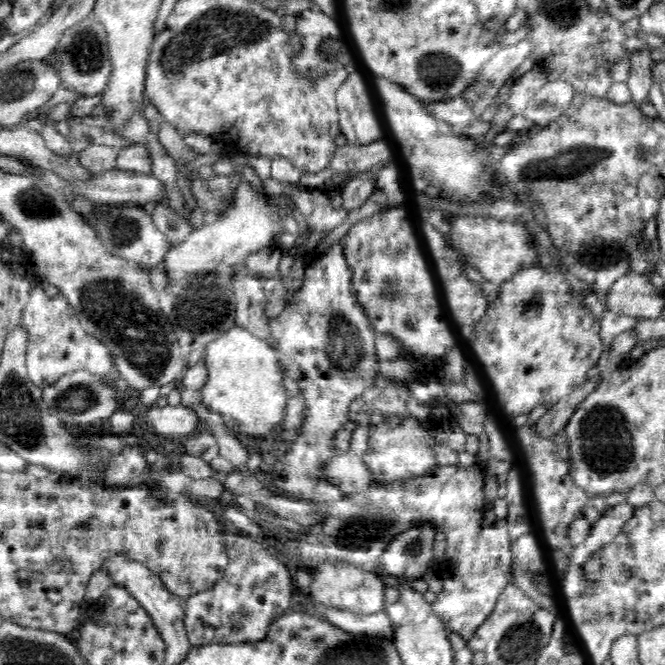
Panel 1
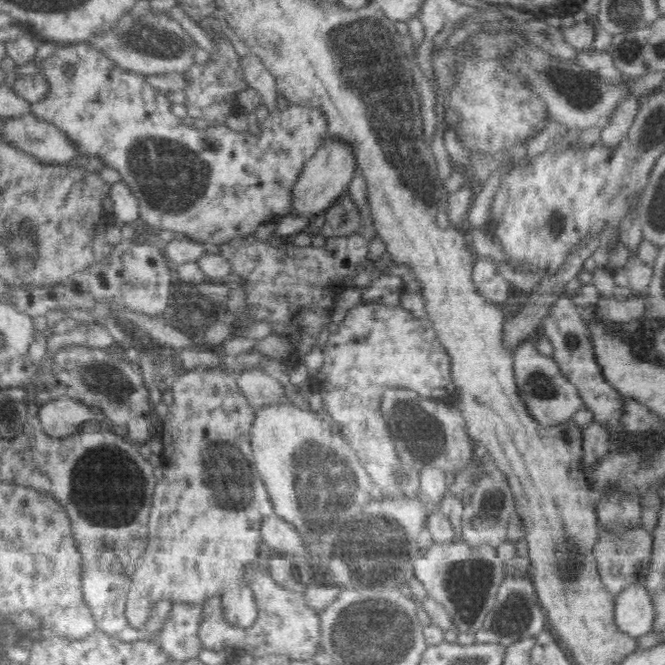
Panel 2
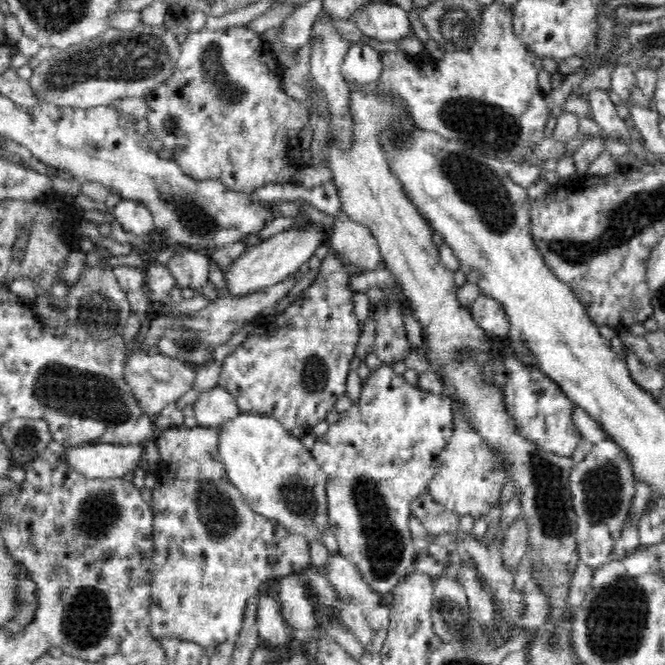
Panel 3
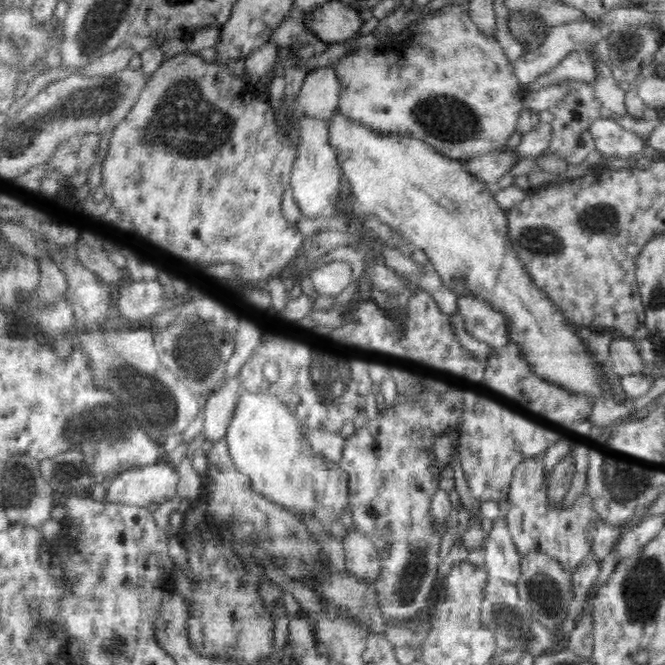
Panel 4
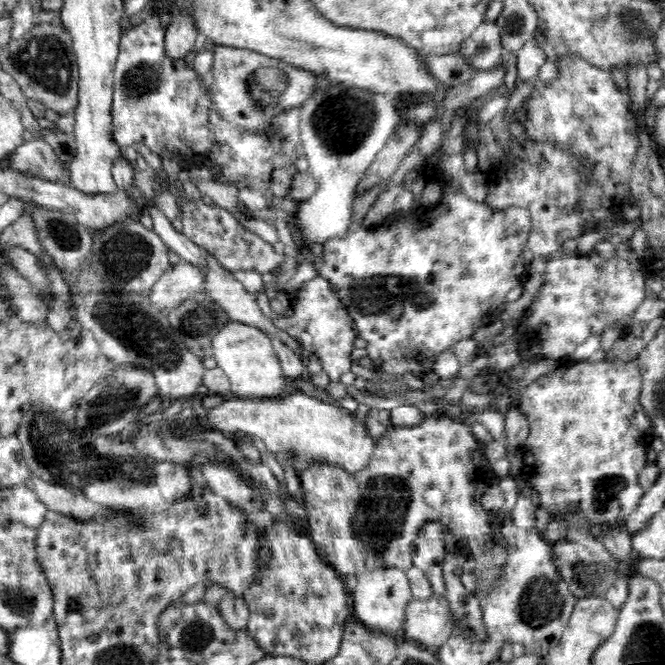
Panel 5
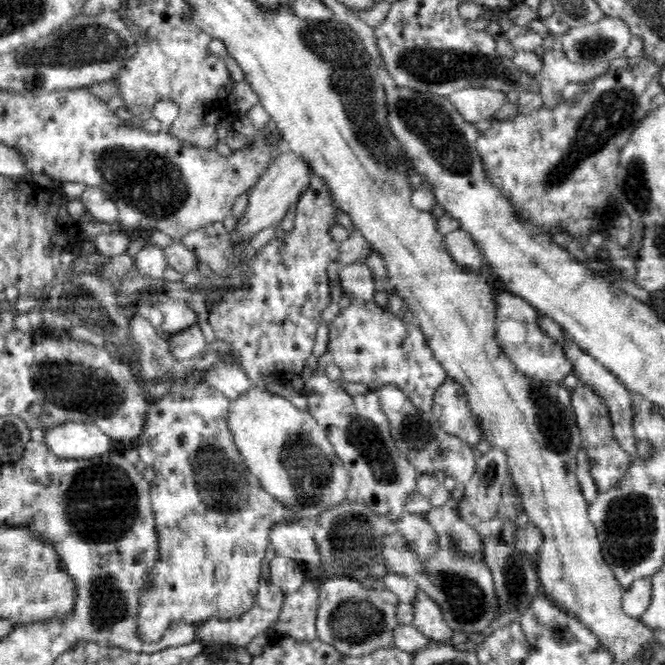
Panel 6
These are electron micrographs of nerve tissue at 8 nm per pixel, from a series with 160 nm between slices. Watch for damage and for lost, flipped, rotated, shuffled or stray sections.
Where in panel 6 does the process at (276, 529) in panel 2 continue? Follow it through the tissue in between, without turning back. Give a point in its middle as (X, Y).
(294, 541)

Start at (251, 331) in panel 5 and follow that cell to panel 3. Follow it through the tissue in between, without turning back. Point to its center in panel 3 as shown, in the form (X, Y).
(279, 479)

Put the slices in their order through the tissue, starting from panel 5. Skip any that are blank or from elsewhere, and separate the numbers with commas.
5, 1, 4, 3, 6, 2

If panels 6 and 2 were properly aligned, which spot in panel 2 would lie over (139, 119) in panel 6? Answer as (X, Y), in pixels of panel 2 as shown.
(173, 112)

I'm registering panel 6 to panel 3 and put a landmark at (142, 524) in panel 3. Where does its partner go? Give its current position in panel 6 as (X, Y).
(148, 498)

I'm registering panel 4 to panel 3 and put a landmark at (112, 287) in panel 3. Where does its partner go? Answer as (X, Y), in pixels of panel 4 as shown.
(113, 307)

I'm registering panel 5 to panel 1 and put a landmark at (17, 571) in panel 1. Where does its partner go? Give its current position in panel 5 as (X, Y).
(76, 626)

